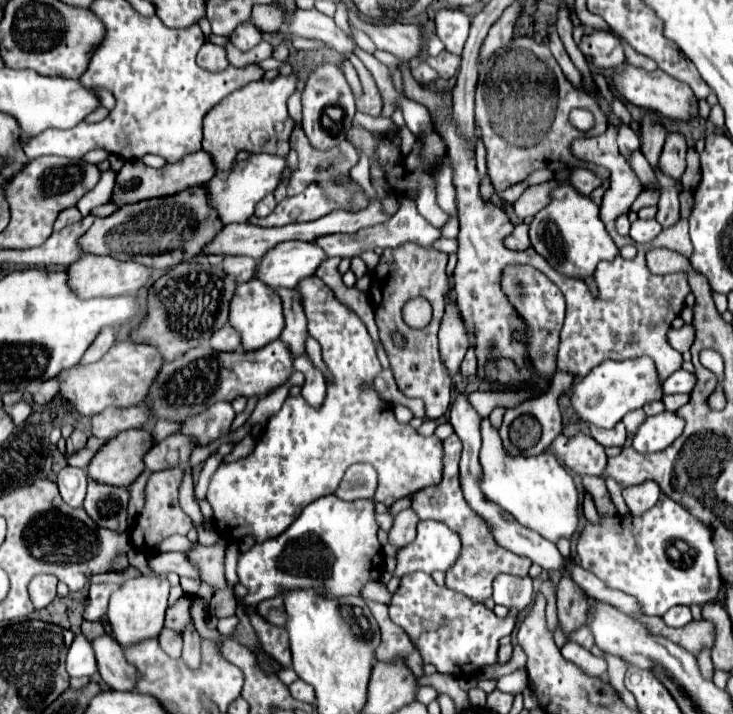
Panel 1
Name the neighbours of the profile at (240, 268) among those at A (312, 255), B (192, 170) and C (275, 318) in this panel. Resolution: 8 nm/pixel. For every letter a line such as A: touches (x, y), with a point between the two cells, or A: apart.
A: touches (255, 268)
B: apart
C: touches (245, 282)

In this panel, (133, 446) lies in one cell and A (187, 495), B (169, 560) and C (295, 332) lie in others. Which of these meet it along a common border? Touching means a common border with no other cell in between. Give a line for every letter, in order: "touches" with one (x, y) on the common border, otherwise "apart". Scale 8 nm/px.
A: apart
B: apart
C: apart

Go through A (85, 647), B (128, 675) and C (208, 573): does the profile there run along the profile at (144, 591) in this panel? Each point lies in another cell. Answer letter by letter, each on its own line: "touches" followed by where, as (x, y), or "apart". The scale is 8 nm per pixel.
A: apart
B: touches (115, 639)
C: apart

